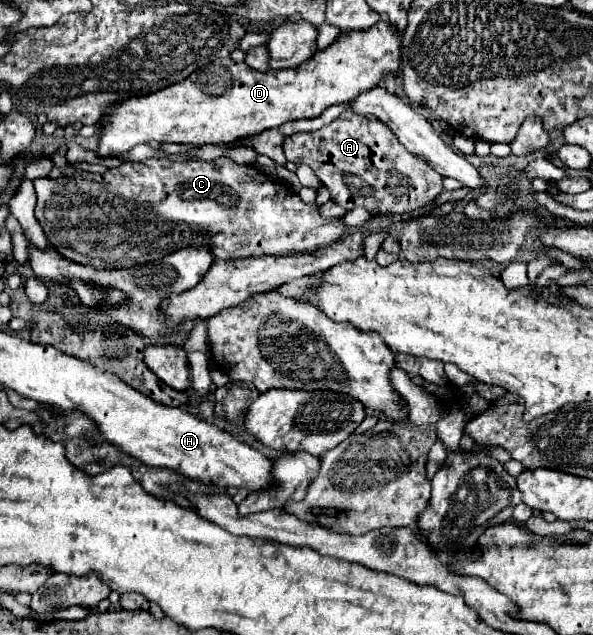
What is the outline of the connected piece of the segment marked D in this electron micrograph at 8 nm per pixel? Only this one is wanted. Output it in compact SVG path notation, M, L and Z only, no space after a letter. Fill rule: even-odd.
M379 22L379 24L373 24L371 28L367 30L343 30L343 34L331 44L327 46L325 50L317 50L315 54L303 64L299 65L299 68L289 68L289 70L269 70L269 72L255 72L253 68L247 68L243 62L233 62L233 60L215 60L211 62L207 68L199 70L199 72L193 72L187 80L179 82L179 84L173 84L171 88L163 88L163 92L153 92L151 96L135 96L135 100L123 100L123 104L119 104L119 108L111 108L111 112L105 114L105 126L101 130L101 142L99 142L99 154L101 156L107 156L111 152L119 154L119 152L127 152L131 150L135 144L147 144L147 142L173 142L173 144L193 144L193 146L203 146L203 144L229 144L229 142L235 142L239 138L247 138L247 136L255 136L255 134L261 134L263 130L269 130L269 128L277 128L285 122L291 122L291 120L305 120L305 118L317 118L321 116L329 106L333 104L343 104L343 102L351 102L355 100L359 94L379 86L379 82L387 76L387 74L393 74L397 76L399 72L399 62L401 62L401 32L393 26L393 24L387 24L387 22Z

